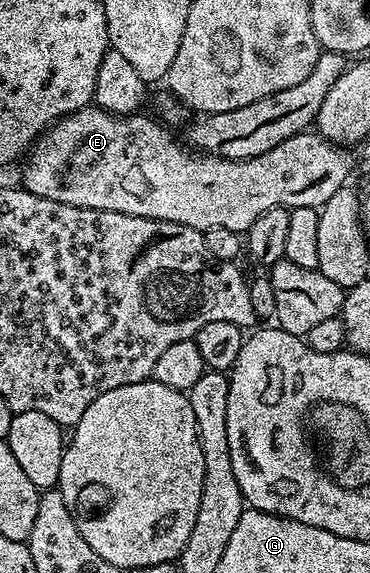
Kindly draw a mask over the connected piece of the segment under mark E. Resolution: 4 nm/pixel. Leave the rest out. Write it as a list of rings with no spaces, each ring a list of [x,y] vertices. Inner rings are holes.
[[[90,104],[84,106],[82,110],[76,110],[75,113],[69,114],[65,118],[60,118],[59,121],[52,123],[49,129],[33,143],[27,155],[29,167],[25,170],[24,189],[30,190],[35,196],[43,196],[47,200],[55,200],[56,202],[71,204],[79,208],[110,210],[111,212],[123,212],[127,216],[143,216],[144,218],[154,218],[164,222],[187,224],[191,228],[202,232],[211,228],[231,228],[231,232],[244,235],[245,231],[251,228],[251,224],[255,224],[255,220],[259,220],[259,216],[263,216],[263,212],[280,206],[284,206],[289,210],[311,208],[312,206],[320,208],[327,200],[331,200],[331,196],[335,196],[335,192],[339,192],[341,186],[350,181],[349,173],[353,170],[353,158],[349,154],[352,153],[346,147],[338,146],[336,142],[330,142],[329,139],[316,132],[306,132],[291,136],[291,140],[283,140],[283,144],[275,144],[275,148],[271,148],[271,152],[263,152],[263,156],[255,156],[254,158],[220,158],[214,154],[194,152],[185,144],[180,146],[173,139],[174,131],[170,127],[162,124],[156,117],[144,118],[143,115],[144,113],[141,112],[132,116],[108,114],[100,106]]]

